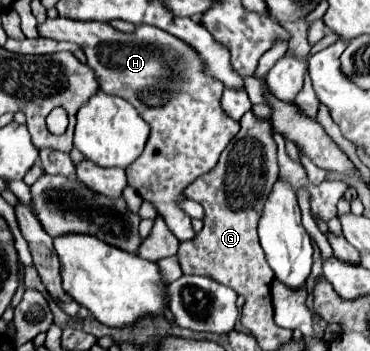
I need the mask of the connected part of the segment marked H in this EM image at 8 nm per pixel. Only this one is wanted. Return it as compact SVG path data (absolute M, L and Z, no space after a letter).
M55 18L39 24L39 32L41 36L47 36L51 40L67 40L81 46L87 56L87 66L95 72L101 90L125 98L149 124L151 132L145 150L125 170L127 184L133 186L143 200L149 200L157 206L157 210L163 214L167 228L177 236L179 242L194 238L196 233L192 228L191 218L177 208L177 200L185 198L183 188L189 182L193 182L215 166L219 154L239 132L239 124L231 122L231 118L227 118L219 106L223 86L219 86L219 82L215 82L213 78L199 74L199 58L195 58L195 50L191 50L191 46L179 42L179 38L155 26L139 26L133 34L123 34L105 22L71 22L69 18Z

